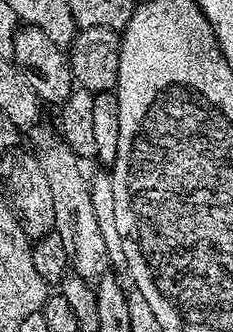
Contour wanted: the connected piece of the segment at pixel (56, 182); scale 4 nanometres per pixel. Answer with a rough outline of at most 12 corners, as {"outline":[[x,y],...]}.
{"outline":[[54,126],[30,128],[70,270],[108,274],[84,164]]}

